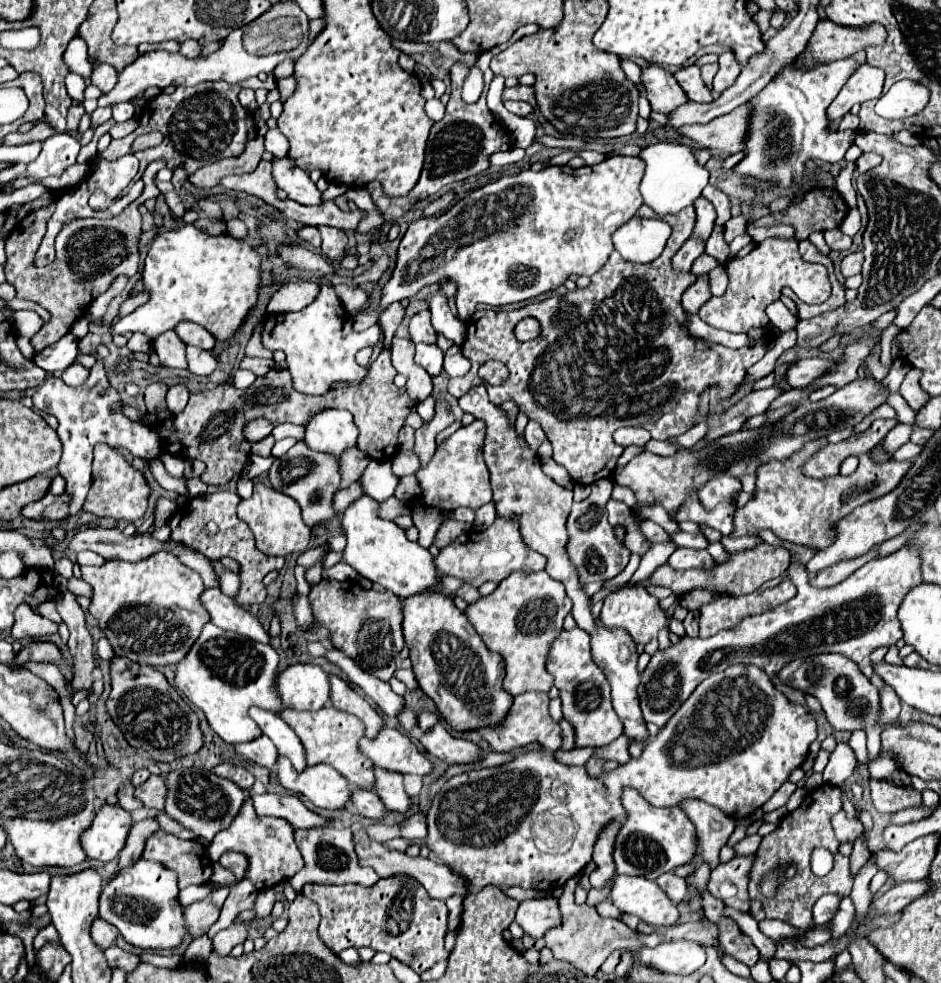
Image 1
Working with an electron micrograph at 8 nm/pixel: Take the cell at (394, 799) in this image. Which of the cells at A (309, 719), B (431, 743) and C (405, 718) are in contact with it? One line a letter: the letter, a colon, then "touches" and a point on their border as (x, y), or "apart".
A: touches (375, 778)
B: apart
C: apart

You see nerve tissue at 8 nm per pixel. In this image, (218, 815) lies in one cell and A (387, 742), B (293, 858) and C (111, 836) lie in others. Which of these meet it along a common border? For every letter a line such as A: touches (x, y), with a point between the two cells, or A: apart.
A: apart
B: touches (231, 821)
C: apart

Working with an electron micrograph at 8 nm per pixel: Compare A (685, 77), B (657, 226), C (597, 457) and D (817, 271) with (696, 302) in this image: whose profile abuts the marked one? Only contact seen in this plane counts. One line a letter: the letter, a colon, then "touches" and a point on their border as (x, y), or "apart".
A: apart
B: apart
C: touches (683, 293)
D: touches (704, 304)

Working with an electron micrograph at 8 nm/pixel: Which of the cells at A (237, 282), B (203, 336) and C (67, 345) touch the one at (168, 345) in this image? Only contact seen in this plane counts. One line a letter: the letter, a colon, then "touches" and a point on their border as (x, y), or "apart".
A: touches (163, 333)
B: touches (179, 337)
C: apart

